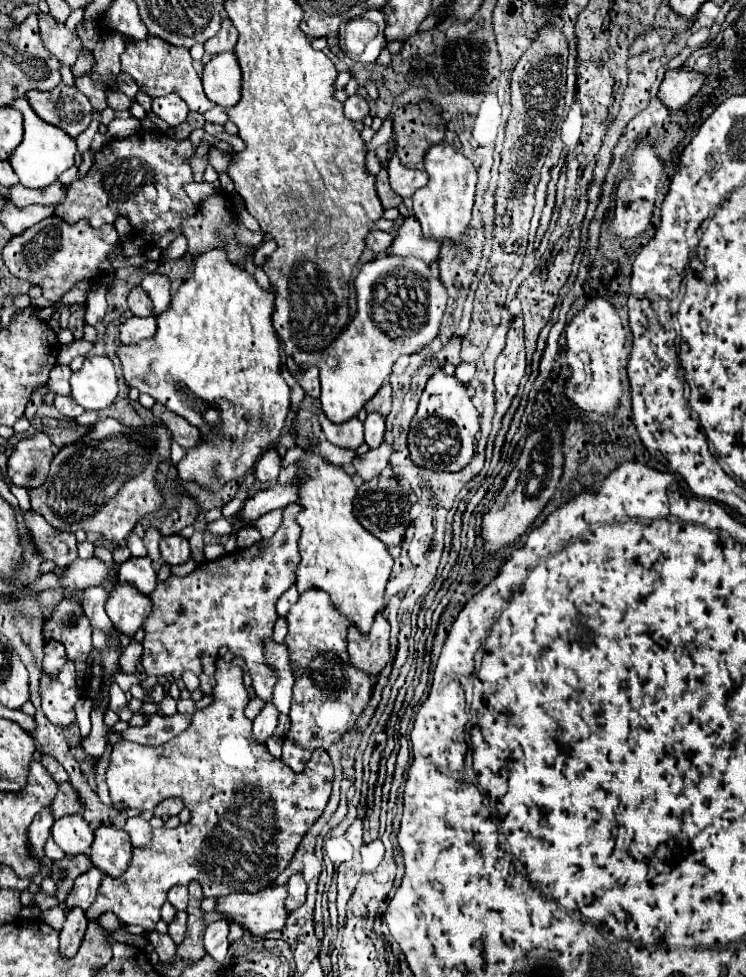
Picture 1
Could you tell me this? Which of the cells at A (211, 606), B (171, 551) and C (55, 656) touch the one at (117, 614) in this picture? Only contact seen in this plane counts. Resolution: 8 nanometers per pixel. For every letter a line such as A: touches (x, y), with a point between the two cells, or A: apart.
A: touches (149, 612)
B: apart
C: apart

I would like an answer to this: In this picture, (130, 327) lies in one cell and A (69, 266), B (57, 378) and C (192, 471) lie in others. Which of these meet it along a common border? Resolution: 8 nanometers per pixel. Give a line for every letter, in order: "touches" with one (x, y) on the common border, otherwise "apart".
A: apart
B: apart
C: touches (146, 337)

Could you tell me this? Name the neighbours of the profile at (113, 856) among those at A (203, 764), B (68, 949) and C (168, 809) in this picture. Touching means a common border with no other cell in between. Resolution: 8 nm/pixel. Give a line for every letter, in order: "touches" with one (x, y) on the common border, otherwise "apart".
A: touches (125, 870)
B: apart
C: apart

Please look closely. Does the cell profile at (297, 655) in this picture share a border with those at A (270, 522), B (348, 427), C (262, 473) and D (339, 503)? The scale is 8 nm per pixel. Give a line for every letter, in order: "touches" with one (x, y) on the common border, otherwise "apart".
A: apart
B: apart
C: apart
D: touches (331, 601)

